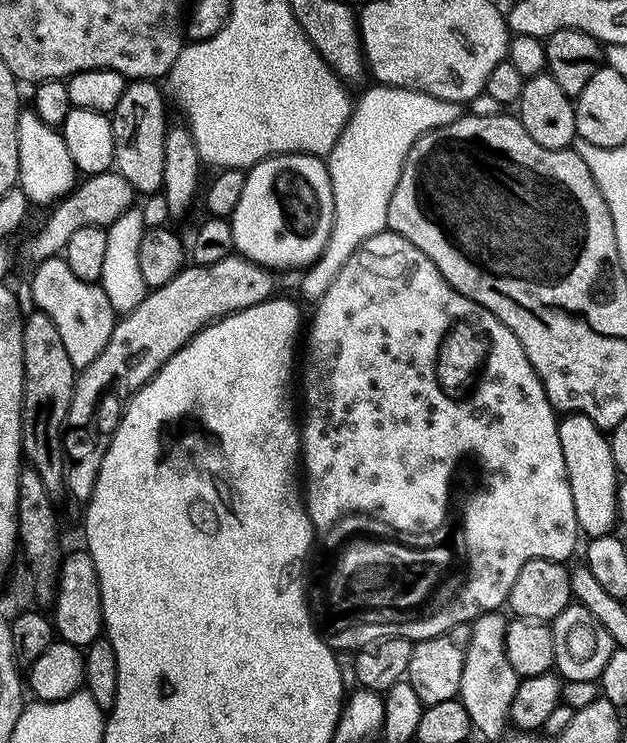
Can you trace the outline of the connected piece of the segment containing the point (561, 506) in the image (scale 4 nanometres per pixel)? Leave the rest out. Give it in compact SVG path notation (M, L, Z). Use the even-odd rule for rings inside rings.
M391 230L374 234L374 238L366 238L366 242L358 245L314 310L316 313L312 316L312 325L306 328L308 353L304 356L304 373L298 376L298 388L300 384L304 391L304 420L302 416L298 424L302 453L302 499L308 509L313 533L319 543L321 540L326 547L332 548L336 543L341 543L336 527L349 532L349 537L360 538L365 535L364 516L372 520L378 516L384 523L394 527L378 532L379 539L400 544L406 550L415 550L425 558L449 556L452 559L439 561L440 573L434 596L418 596L414 602L415 611L428 612L398 621L394 628L395 635L415 642L471 625L483 612L494 612L507 605L510 586L514 586L526 562L534 558L568 562L576 548L578 529L574 514L574 494L570 494L566 462L562 458L562 442L558 442L558 414L550 406L546 390L534 366L530 366L526 350L522 350L522 342L514 338L514 334L501 320L494 318L490 310L478 306L478 302L458 294L458 290L454 290L450 282L442 278L438 266L434 266L434 262L430 262L430 258L426 258L426 254L414 246L414 242Z

